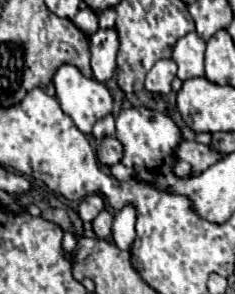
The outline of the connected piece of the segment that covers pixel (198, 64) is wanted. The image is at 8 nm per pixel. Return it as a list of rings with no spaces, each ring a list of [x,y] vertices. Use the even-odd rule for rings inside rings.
[[[189,32],[187,36],[177,40],[171,58],[179,66],[177,78],[189,80],[189,78],[203,76],[205,74],[205,40],[199,38],[195,32]]]

